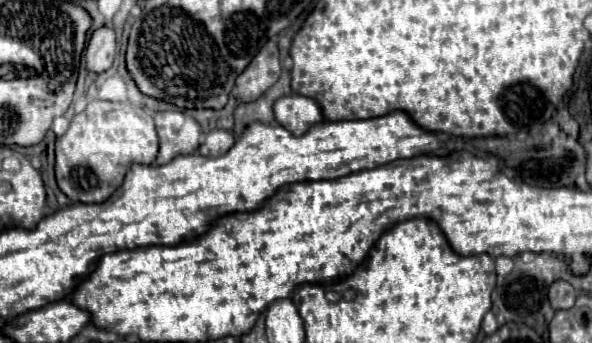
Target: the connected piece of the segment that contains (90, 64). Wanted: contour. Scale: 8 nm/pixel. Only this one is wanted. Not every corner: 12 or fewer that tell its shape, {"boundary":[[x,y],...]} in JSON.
{"boundary":[[112,27],[92,33],[86,47],[86,67],[104,73],[116,55]]}

